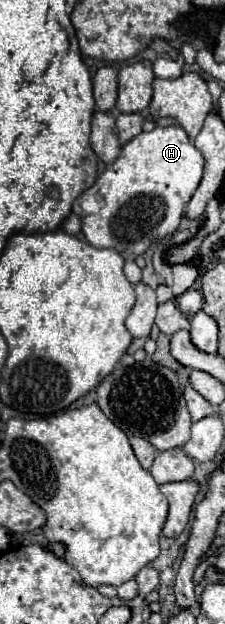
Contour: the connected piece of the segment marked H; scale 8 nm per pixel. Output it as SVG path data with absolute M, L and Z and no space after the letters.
M180 126L140 132L122 146L120 156L104 168L96 184L74 202L72 210L82 220L86 242L96 248L114 248L124 260L144 254L152 242L178 228L202 172L204 156Z

